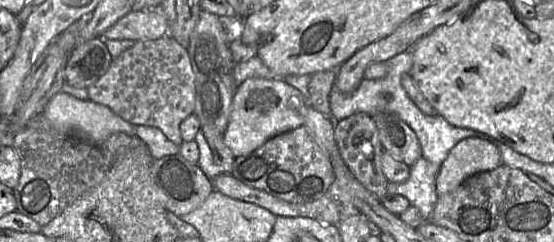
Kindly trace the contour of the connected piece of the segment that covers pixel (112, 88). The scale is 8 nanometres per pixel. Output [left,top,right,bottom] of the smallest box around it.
[87,35,194,145]

